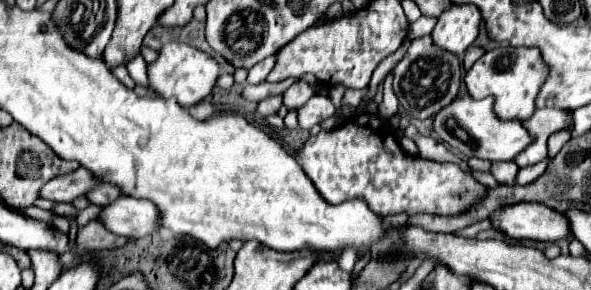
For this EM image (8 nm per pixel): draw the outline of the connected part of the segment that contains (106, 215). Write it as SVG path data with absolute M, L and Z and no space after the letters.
M123 196L105 206L99 218L111 232L129 238L145 238L159 232L159 208L151 200Z

